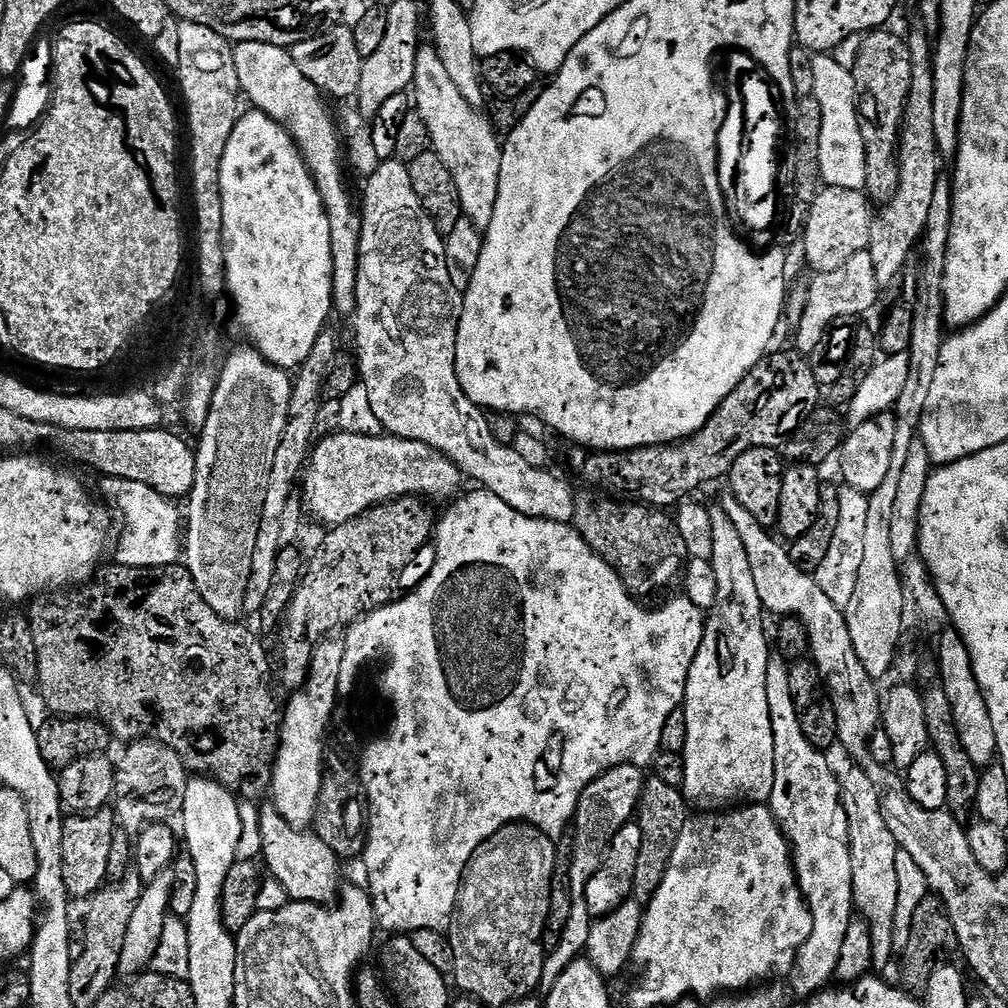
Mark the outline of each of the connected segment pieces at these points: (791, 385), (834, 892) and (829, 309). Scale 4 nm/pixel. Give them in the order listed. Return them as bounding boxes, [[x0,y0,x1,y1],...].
[[568,351,822,506],[766,655,854,998],[795,250,876,353]]

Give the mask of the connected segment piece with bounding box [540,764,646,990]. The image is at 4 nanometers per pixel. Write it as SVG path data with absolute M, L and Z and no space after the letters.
M618 764L601 773L596 780L586 786L586 790L580 795L574 817L576 844L574 843L572 848L570 922L566 922L566 930L562 930L558 946L551 949L544 957L544 973L540 979L541 989L552 988L556 979L562 974L562 970L585 953L587 938L594 919L592 912L586 906L588 879L602 866L604 853L608 851L614 834L618 834L618 830L622 830L622 826L637 815L646 783L644 772L645 769L638 764Z

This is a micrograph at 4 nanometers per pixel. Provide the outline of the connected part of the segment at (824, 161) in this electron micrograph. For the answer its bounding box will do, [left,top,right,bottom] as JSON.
[812,53,866,191]

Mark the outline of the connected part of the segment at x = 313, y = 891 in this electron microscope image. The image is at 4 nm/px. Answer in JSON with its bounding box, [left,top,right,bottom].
[260,806,341,904]

